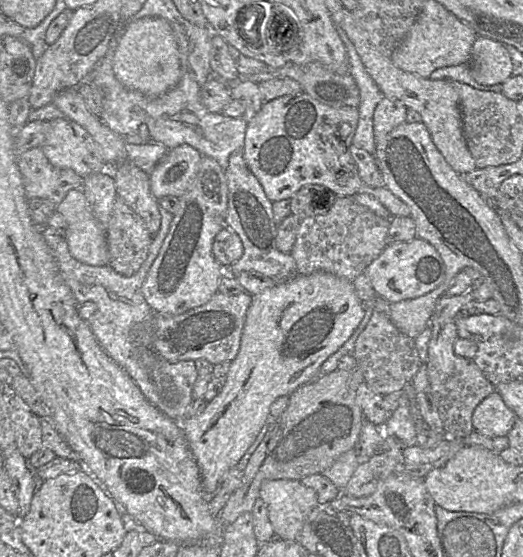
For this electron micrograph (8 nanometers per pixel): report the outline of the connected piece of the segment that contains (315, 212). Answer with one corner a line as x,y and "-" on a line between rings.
307,184
290,198
290,213
300,221
324,215
333,206
337,195
323,185

